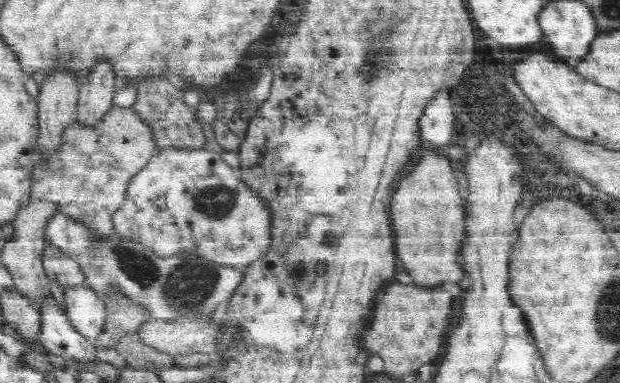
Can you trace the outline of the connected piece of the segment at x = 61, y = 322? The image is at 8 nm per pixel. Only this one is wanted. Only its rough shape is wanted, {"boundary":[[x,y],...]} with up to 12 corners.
{"boundary":[[53,296],[37,308],[44,351],[100,362],[94,341],[74,329]]}

